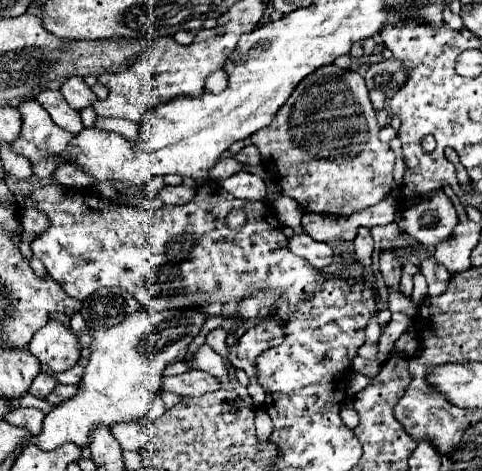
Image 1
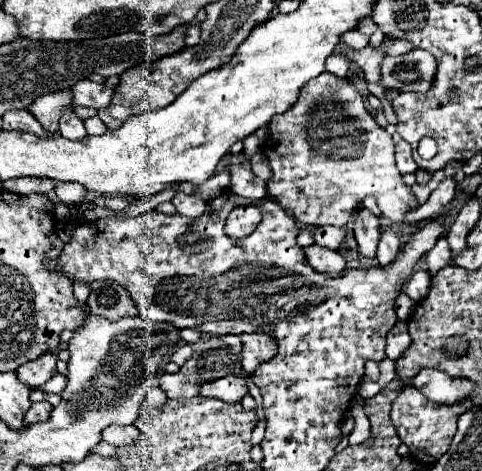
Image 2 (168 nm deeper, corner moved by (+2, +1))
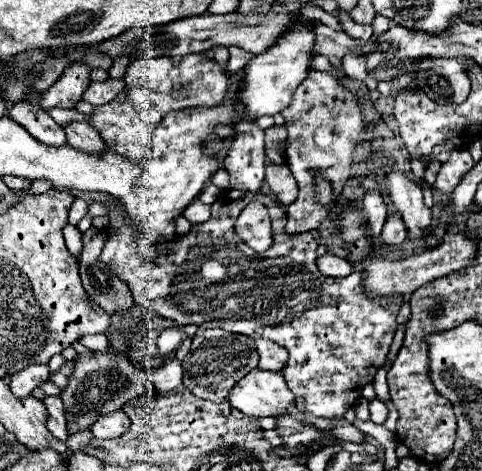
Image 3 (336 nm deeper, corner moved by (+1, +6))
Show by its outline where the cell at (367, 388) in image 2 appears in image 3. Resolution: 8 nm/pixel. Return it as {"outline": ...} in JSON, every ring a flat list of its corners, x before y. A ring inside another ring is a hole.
{"outline":[[378,398,369,403,370,419,376,424,383,424,388,417,386,405]]}

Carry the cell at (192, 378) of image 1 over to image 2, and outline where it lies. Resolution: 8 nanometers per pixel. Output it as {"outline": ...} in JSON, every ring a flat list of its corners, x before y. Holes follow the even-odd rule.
{"outline":[[227,376,227,378,219,378,215,382,207,382,203,384,201,394,207,398,219,398,223,402,229,404,237,404,247,396,249,388,245,384,243,376]]}

